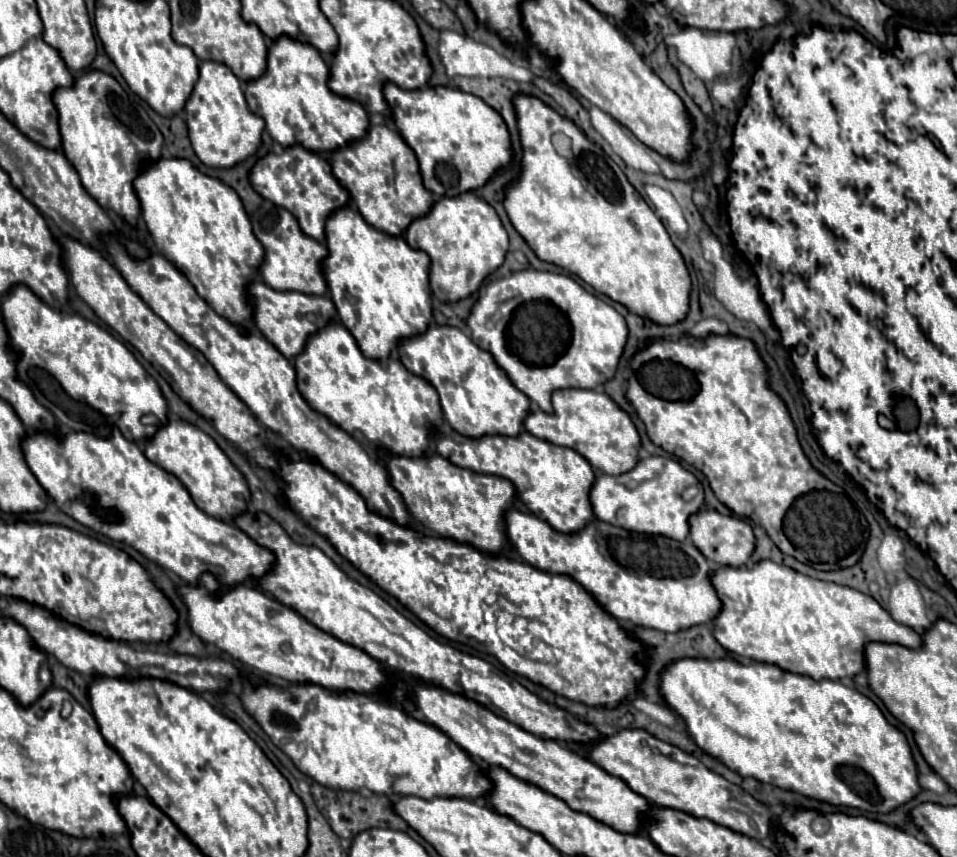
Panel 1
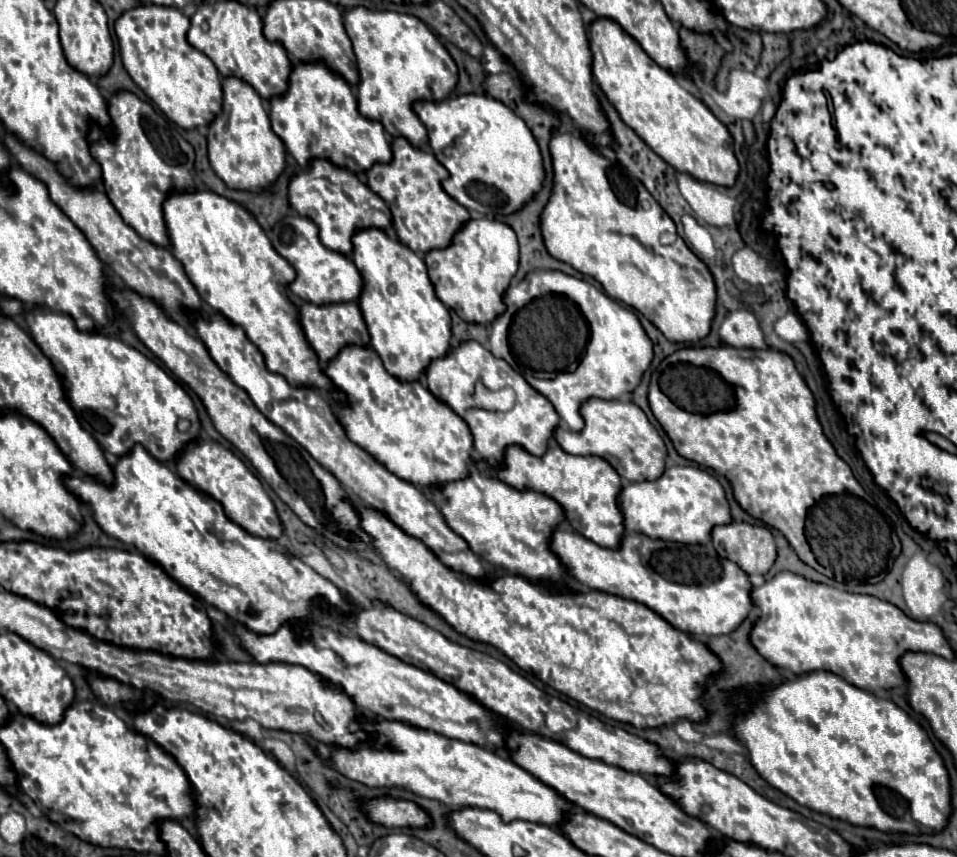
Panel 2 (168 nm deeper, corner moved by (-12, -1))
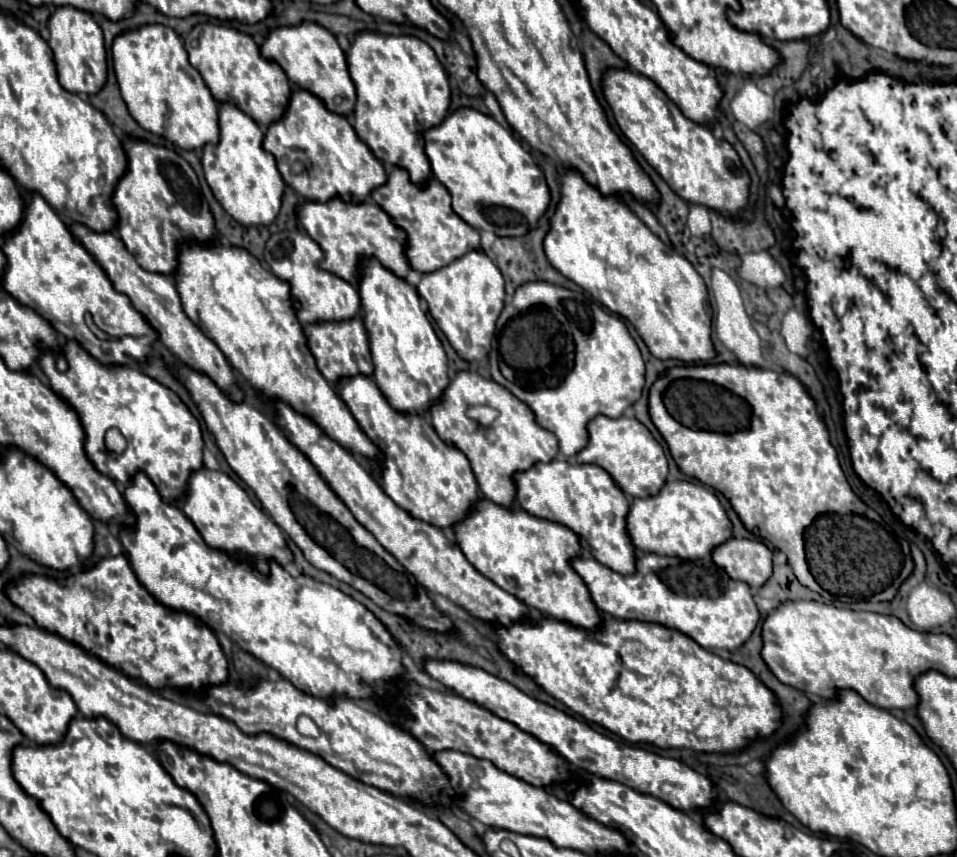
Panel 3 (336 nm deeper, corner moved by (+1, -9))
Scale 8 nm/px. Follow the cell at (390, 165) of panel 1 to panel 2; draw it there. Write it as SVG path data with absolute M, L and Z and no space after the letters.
M395 137L391 151L393 151L393 159L389 163L375 163L367 171L367 185L389 205L391 225L397 231L401 243L405 243L415 253L427 253L427 249L443 249L443 245L451 241L451 233L455 233L455 225L459 225L459 221L467 221L469 217L469 211L463 205L459 205L455 199L451 199L441 187L441 181L447 177L447 169L443 169L443 165L435 159L431 151L413 147L405 137Z

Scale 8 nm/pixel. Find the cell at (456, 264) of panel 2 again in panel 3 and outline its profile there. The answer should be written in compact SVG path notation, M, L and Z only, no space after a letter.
M470 251L450 265L422 275L418 293L428 301L432 319L454 351L468 363L478 361L482 367L488 367L490 341L496 329L496 319L504 307L504 279L492 259L484 251Z

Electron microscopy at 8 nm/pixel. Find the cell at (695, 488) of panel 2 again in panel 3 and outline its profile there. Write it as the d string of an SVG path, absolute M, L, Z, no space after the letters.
M668 481L658 495L632 501L628 531L634 547L642 553L696 561L712 555L718 545L732 537L732 521L728 519L720 499L704 485L690 481Z

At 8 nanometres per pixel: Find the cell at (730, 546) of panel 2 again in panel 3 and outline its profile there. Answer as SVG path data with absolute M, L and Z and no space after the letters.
M732 537L714 549L712 559L732 579L744 581L752 589L762 587L772 575L772 551L756 539Z

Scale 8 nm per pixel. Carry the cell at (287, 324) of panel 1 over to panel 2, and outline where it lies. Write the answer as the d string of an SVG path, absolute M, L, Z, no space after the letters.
M303 301L297 305L297 309L299 309L299 323L305 333L305 339L311 345L311 349L317 353L321 365L331 361L331 357L335 357L335 353L339 353L339 349L343 345L347 345L347 341L351 341L355 345L369 345L369 333L367 333L363 315L359 311L359 305L355 301L323 303L323 305Z

